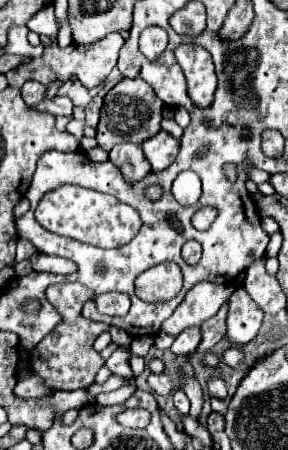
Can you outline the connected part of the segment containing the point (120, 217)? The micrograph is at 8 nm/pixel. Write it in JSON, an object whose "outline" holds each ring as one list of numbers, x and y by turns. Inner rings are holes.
{"outline":[[73,184,59,186,57,190,45,194,35,210,35,220,49,232,69,236,99,248,119,248,133,240,141,228,141,218,135,208,119,202,115,196]]}

